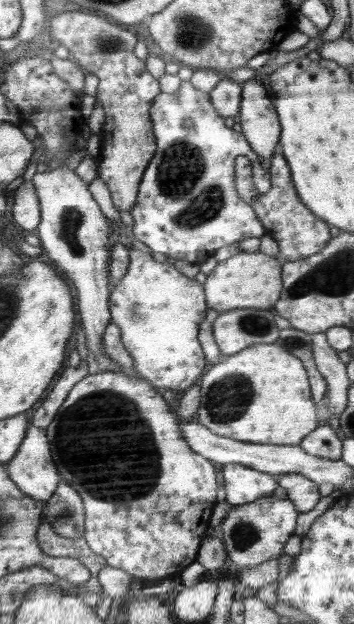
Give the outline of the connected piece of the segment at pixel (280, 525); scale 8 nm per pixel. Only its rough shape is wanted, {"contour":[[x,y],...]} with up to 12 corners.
{"contour":[[271,495],[217,532],[238,570],[280,558],[298,510]]}

